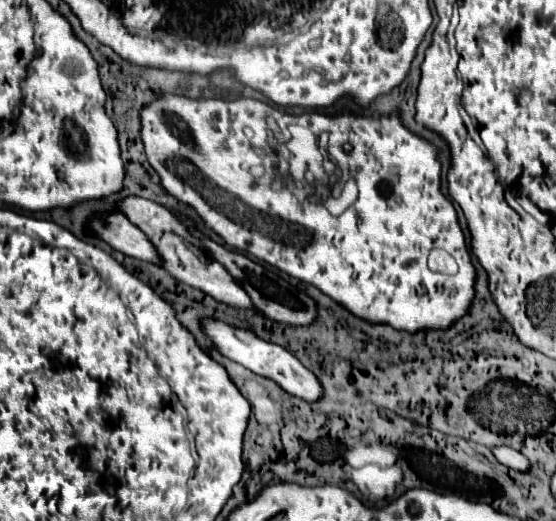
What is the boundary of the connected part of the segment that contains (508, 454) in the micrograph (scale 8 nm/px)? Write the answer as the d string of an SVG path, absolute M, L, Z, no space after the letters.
M495 446L495 448L491 448L491 452L495 454L495 458L501 464L505 464L509 468L515 468L515 470L521 470L521 472L529 470L529 460L523 454L519 454L517 450L509 448L509 446Z

